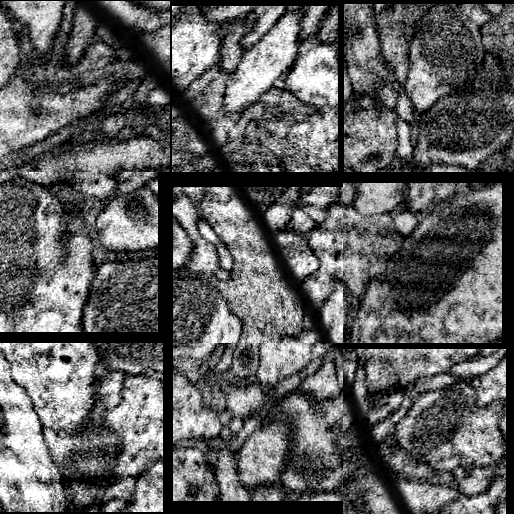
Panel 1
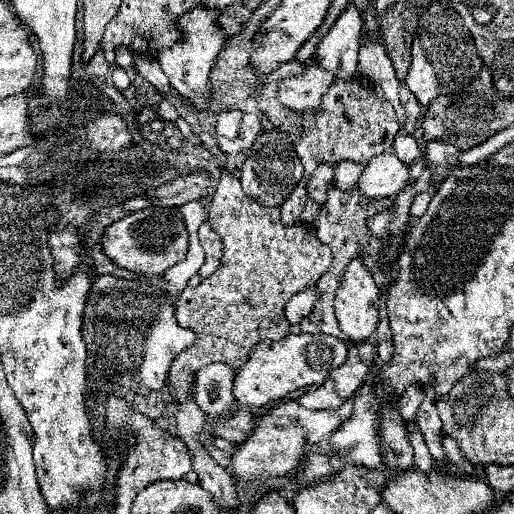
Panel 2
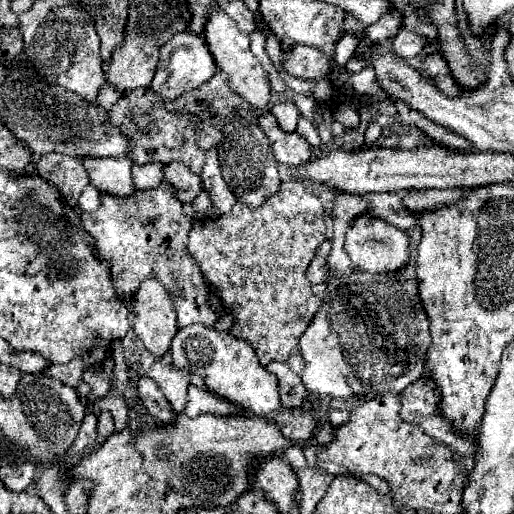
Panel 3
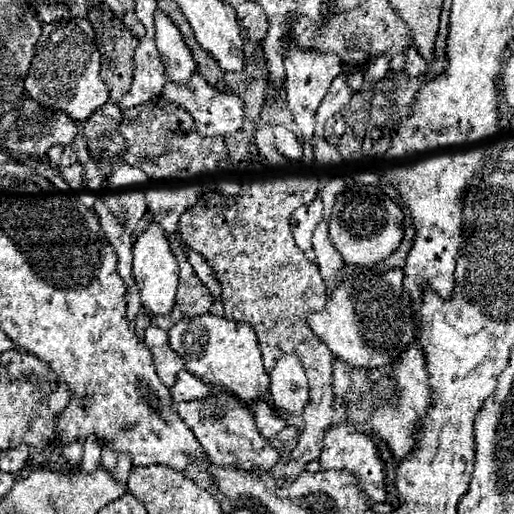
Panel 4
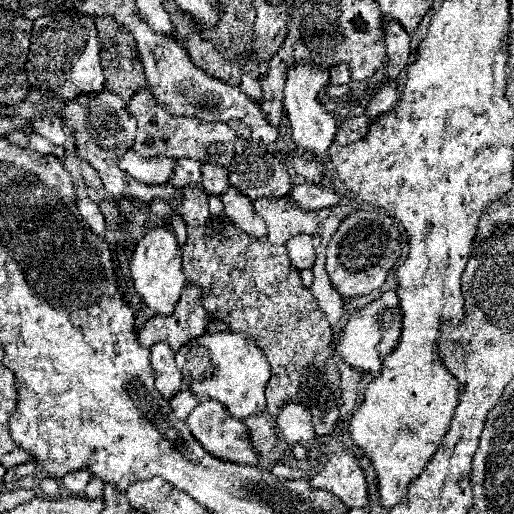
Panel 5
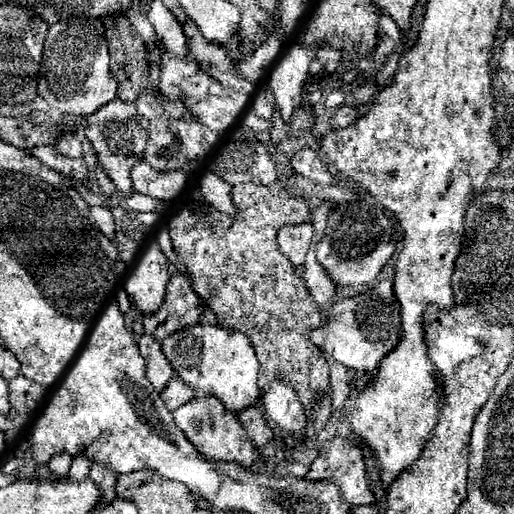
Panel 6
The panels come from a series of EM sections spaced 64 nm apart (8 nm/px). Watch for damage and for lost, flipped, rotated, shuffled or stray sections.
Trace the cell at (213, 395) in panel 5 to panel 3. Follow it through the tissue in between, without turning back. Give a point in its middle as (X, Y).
(229, 369)

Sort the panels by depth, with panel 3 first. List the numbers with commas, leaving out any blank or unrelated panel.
3, 1, 2, 4, 6, 5

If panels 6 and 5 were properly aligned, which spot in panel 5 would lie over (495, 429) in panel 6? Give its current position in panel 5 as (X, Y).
(500, 433)

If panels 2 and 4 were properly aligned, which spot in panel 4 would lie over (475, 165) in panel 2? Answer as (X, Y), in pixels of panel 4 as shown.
(29, 177)

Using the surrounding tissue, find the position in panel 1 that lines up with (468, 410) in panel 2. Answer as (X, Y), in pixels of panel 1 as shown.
(437, 422)

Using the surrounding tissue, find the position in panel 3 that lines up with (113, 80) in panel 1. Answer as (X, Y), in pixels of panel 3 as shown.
(413, 89)

